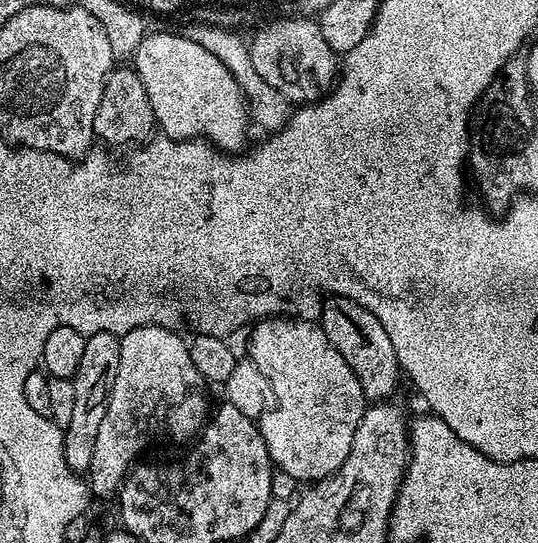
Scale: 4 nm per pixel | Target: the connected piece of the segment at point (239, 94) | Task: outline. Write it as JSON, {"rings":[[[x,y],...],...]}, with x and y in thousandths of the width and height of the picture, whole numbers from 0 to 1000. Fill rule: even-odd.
{"rings":[[[275,59],[255,87],[247,125],[277,168],[288,228],[301,250],[325,260],[383,256],[422,285],[442,284],[461,265],[459,180],[441,145],[396,94],[381,94],[355,66]]]}

